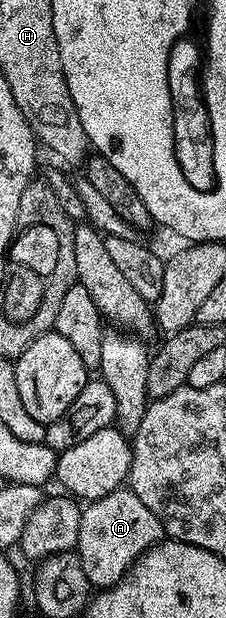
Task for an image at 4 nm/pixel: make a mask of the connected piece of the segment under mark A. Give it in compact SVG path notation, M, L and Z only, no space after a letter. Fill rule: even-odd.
M119 489L89 502L81 510L81 524L74 550L82 561L89 584L96 589L107 589L131 571L141 553L155 547L164 538L164 527L158 517L154 517L154 513L150 513L150 509L138 501L133 491Z

